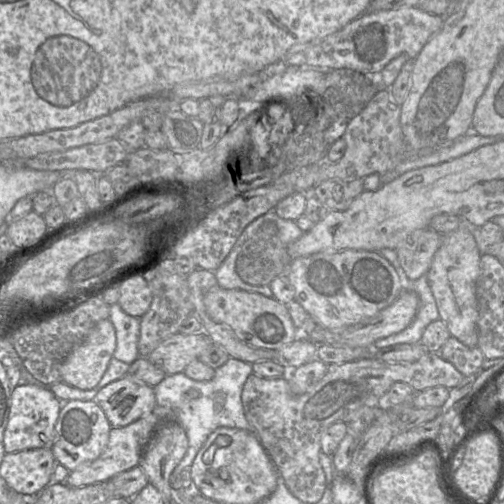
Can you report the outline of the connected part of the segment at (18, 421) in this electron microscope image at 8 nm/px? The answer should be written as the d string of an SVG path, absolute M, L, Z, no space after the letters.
M17 385L12 390L9 419L3 436L5 452L9 454L36 448L52 449L55 425L62 403L48 387Z

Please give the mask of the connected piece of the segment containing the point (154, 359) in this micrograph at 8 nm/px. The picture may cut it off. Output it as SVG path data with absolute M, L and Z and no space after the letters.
M205 331L190 335L178 332L162 341L147 358L166 375L182 373L189 363L199 359L201 352L211 343Z

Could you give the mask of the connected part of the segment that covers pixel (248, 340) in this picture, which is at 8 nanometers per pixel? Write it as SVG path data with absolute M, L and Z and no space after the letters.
M218 285L206 293L204 305L211 319L231 327L236 336L249 346L277 350L298 337L298 329L287 306L275 298L239 289L223 289Z

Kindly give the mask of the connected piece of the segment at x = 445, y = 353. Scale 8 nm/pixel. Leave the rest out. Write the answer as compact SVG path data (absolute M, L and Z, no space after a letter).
M452 336L443 345L439 355L451 363L464 377L475 374L485 360L478 347L469 348Z

